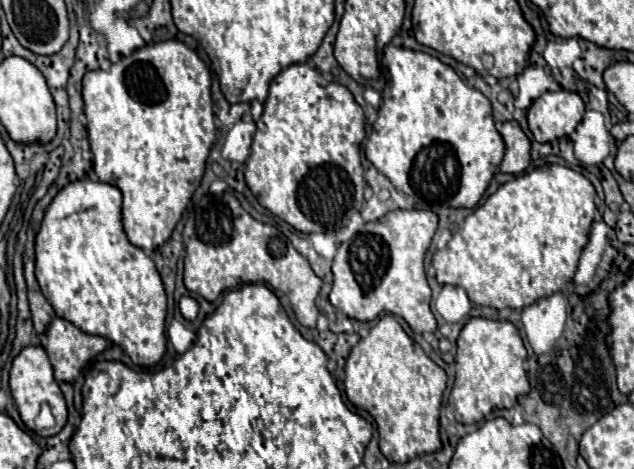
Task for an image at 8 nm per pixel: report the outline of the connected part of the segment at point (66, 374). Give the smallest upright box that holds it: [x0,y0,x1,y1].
[46,318,106,382]

